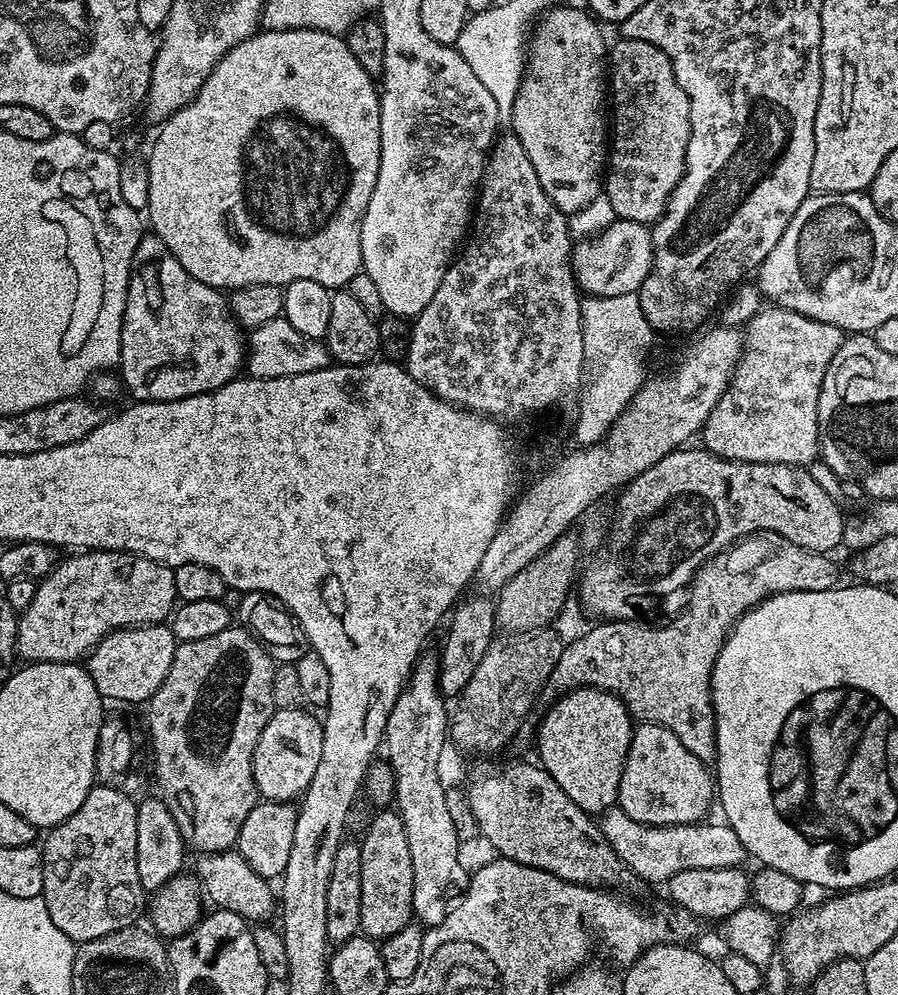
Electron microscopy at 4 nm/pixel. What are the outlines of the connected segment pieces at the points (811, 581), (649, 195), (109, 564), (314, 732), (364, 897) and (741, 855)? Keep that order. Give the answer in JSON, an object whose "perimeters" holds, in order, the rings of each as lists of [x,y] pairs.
{"perimeters":[[[[754,532],[751,536],[745,536],[731,548],[704,561],[687,593],[688,609],[672,618],[677,620],[672,620],[661,628],[651,628],[636,620],[609,619],[607,622],[597,623],[600,624],[597,628],[582,633],[577,640],[569,639],[562,650],[562,658],[558,658],[550,678],[543,686],[538,697],[539,703],[551,705],[561,694],[581,686],[613,692],[637,721],[666,726],[671,732],[678,734],[678,742],[682,742],[682,746],[686,746],[690,754],[705,762],[715,761],[716,715],[712,705],[712,671],[729,632],[749,608],[757,608],[771,596],[783,592],[821,592],[837,587],[841,583],[840,572],[832,558],[823,552],[811,552],[802,546],[794,546],[794,542],[773,532]]],[[[617,39],[617,44],[610,48],[610,151],[606,156],[606,179],[602,184],[603,195],[608,197],[610,206],[614,210],[617,218],[638,222],[645,226],[651,226],[664,215],[665,208],[668,207],[668,199],[672,197],[672,191],[676,189],[676,184],[684,177],[684,155],[686,146],[692,131],[690,130],[690,102],[688,95],[678,84],[678,78],[674,76],[674,70],[670,66],[670,58],[658,50],[658,46],[650,46],[650,42],[641,40]]],[[[84,550],[79,554],[72,554],[69,560],[61,559],[56,567],[44,579],[41,579],[36,586],[34,602],[30,606],[22,609],[18,616],[16,625],[16,650],[19,659],[24,662],[54,662],[55,664],[74,664],[83,661],[85,657],[91,654],[102,642],[104,636],[112,632],[117,632],[120,628],[138,628],[141,624],[163,624],[171,617],[178,601],[176,591],[174,590],[174,571],[167,564],[159,564],[145,556],[138,556],[134,552],[106,552],[103,550]]],[[[276,708],[270,722],[266,722],[266,730],[262,730],[262,738],[258,738],[258,746],[254,746],[254,782],[256,791],[265,801],[292,802],[304,795],[310,786],[310,778],[314,778],[314,770],[318,770],[318,762],[322,762],[322,734],[324,725],[316,720],[304,708]]],[[[380,810],[368,824],[364,832],[364,840],[359,841],[361,850],[361,922],[359,931],[363,935],[383,942],[390,934],[398,934],[407,924],[413,923],[414,913],[414,866],[410,862],[410,842],[406,842],[406,830],[399,812]]],[[[613,806],[599,817],[600,834],[618,854],[618,858],[632,871],[637,881],[649,880],[663,885],[681,870],[718,870],[739,868],[749,859],[742,838],[734,834],[727,822],[720,824],[643,824],[634,822],[618,806]]]]}

